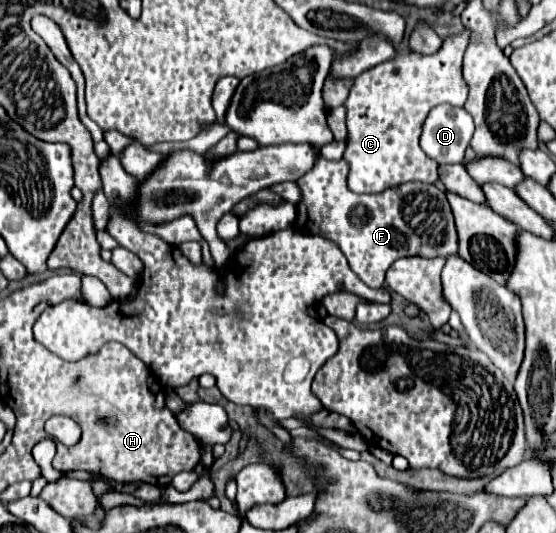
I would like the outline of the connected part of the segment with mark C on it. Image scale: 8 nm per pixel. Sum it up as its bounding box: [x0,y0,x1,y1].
[344,32,468,192]

